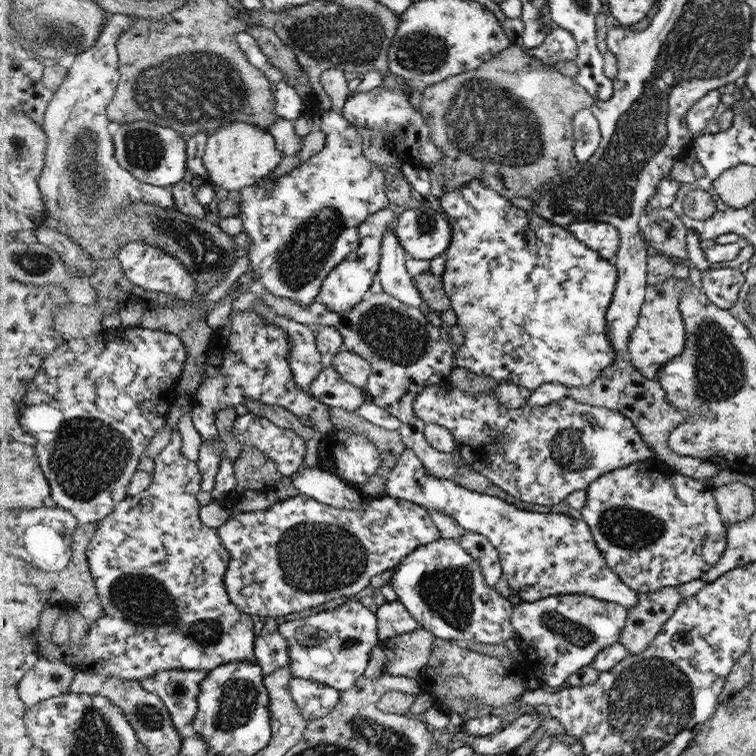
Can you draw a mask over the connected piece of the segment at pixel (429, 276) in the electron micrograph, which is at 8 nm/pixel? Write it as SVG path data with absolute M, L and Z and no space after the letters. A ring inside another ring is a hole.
M430 271L418 274L413 277L413 285L420 291L424 307L430 313L435 314L451 308L450 299L443 287L442 275Z

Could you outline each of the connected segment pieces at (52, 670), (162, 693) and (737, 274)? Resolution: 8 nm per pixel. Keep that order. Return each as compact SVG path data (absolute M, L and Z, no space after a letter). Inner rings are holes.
M41 658L22 680L18 694L29 709L34 708L46 699L71 693L78 673L79 670L65 660Z
M173 668L159 672L143 682L150 692L158 694L169 705L177 729L193 726L199 713L202 684L209 676L207 670Z
M722 267L709 269L704 275L700 285L709 300L723 309L729 309L739 297L740 289L745 283L745 276L739 268Z

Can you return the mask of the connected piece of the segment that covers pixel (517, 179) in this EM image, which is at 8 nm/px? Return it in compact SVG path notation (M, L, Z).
M520 46L508 47L500 55L496 55L489 63L481 65L477 71L466 72L462 75L455 75L449 79L442 80L440 83L432 84L427 87L422 93L422 103L420 104L421 115L426 120L426 125L430 126L431 140L433 144L438 146L444 159L441 163L428 170L430 172L431 193L430 197L442 197L447 192L457 191L467 182L480 181L485 187L494 189L505 197L508 201L514 198L530 199L535 195L536 190L552 185L561 179L561 176L570 168L576 166L579 161L575 156L575 139L573 128L573 116L582 108L590 108L594 104L595 99L576 82L573 78L568 78L557 72L557 70L544 63L540 63L537 57L530 56Z

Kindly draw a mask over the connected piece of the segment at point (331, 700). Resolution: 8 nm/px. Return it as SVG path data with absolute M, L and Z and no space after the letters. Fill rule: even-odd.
M291 678L288 690L307 721L332 712L340 697L336 689L302 678Z

